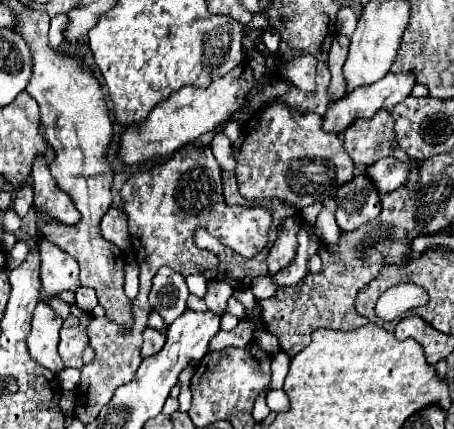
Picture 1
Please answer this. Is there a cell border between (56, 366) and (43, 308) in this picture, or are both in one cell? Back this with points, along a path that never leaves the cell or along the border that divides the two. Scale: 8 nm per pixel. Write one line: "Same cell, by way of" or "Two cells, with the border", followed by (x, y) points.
Same cell, by way of (51, 364), (50, 350)

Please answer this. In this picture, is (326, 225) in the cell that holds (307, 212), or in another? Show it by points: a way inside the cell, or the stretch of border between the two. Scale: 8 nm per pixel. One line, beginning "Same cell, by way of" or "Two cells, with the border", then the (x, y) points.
Two cells, with the border (313, 226), (314, 224), (316, 224), (318, 214), (321, 212), (324, 206)

